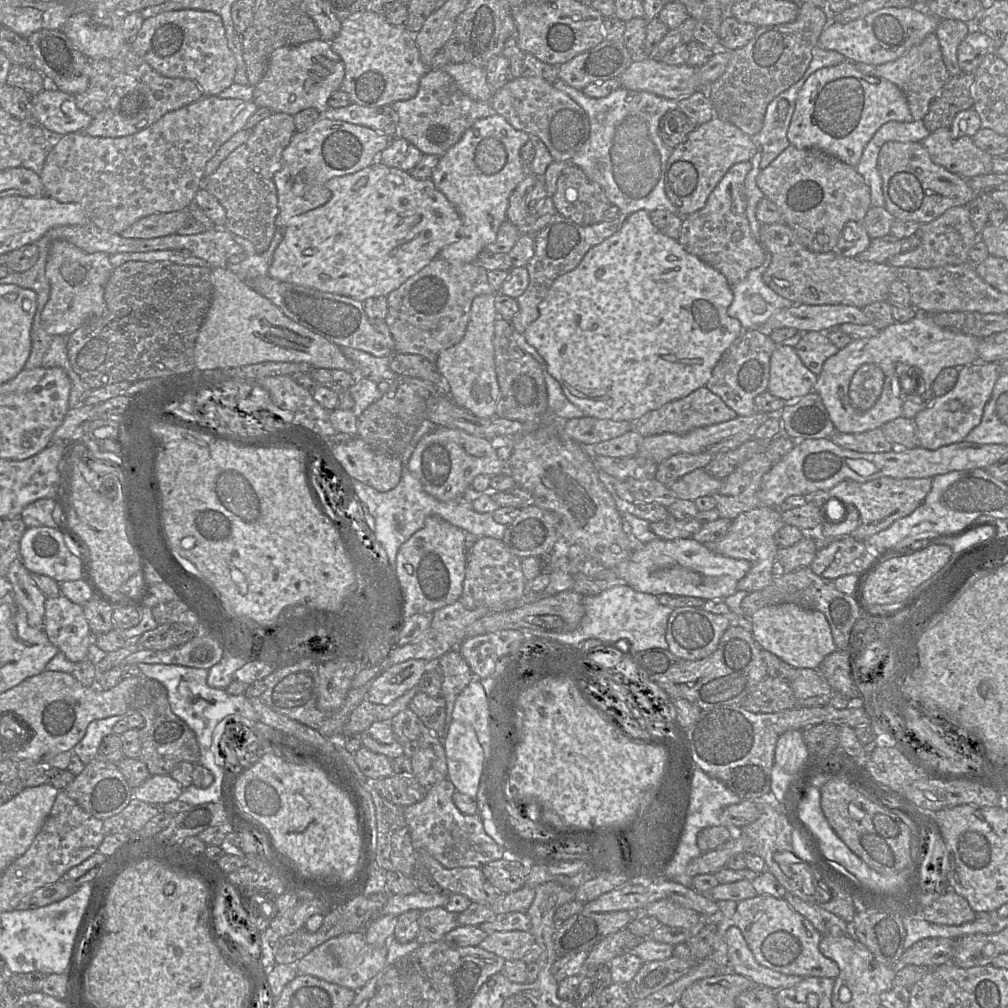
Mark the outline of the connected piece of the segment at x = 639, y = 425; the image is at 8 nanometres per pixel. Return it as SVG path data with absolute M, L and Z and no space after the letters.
M706 386L693 391L688 396L669 402L657 410L649 411L633 423L633 429L642 437L663 433L684 434L696 428L706 427L733 420L737 413Z

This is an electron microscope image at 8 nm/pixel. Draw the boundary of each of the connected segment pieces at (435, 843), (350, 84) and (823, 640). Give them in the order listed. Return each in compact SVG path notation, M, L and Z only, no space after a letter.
M445 778L441 780L440 782L436 782L434 785L431 787L427 788L427 793L425 797L414 804L411 804L407 807L404 808L404 816L405 820L408 824L409 830L410 830L410 835L411 835L411 841L413 848L415 850L415 856L416 856L416 849L425 849L427 850L436 860L438 860L444 867L447 868L456 868L456 867L483 867L486 863L493 861L493 860L498 860L503 858L504 850L505 848L503 846L498 845L484 830L483 823L478 816L478 814L474 815L468 815L462 813L457 806L455 805L453 801L453 794L456 791L454 784L448 779Z
M368 8L341 21L341 30L330 42L330 46L344 63L345 76L340 88L349 94L351 102L362 106L391 105L396 101L415 97L419 90L420 80L428 70L421 61L415 34L405 26L391 24L385 16Z
M794 603L769 605L752 617L752 635L757 644L796 669L816 669L824 658L836 651L832 631L825 615Z

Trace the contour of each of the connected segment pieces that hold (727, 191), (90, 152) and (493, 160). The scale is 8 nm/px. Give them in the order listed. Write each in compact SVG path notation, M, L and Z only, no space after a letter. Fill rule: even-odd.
M749 161L734 164L713 189L705 206L684 217L677 239L687 252L721 272L731 287L742 281L750 270L760 266L766 255L751 232L746 214L745 179L751 168Z
M204 96L201 99L180 109L166 113L159 121L136 134L124 137L92 137L83 132L62 135L59 142L45 159L43 169L39 174L40 180L49 197L62 203L77 203L84 210L89 223L110 233L120 234L138 219L154 213L185 210L193 202L198 189L203 185L207 162L216 154L218 149L235 133L243 129L248 119L255 113L258 106L252 101L240 99L224 99L218 96Z
M495 113L474 122L455 145L439 156L431 179L453 204L462 220L459 238L443 248L439 257L447 261L472 263L496 240L499 227L507 220L509 197L528 173L520 150L530 138L529 134L515 129L503 116Z

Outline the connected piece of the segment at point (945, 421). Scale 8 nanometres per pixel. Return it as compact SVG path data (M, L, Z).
M976 361L959 368L955 386L942 396L935 397L931 404L913 419L917 427L917 447L936 450L942 446L962 442L969 432L982 420L984 408L992 396L994 386L1000 376L1000 363Z

